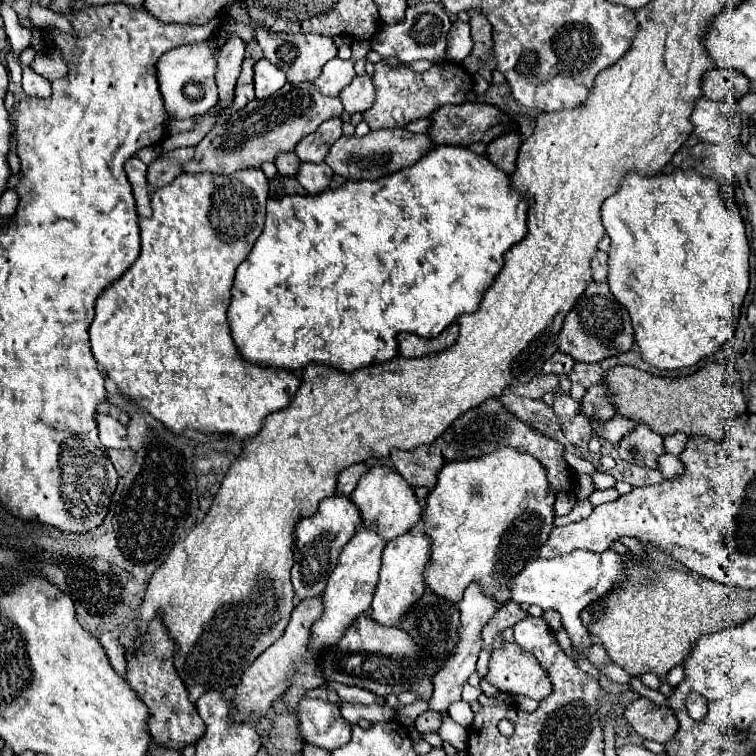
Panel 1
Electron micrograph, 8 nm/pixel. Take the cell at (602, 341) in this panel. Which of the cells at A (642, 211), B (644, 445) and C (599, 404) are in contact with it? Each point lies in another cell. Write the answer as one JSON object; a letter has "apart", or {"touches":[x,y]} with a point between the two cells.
{"A":{"touches":[623,306]},"B":"apart","C":"apart"}

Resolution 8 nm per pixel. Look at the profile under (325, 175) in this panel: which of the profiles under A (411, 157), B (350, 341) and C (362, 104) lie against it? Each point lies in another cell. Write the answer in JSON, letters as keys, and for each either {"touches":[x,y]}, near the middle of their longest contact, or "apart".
{"A":{"touches":[330,167]},"B":{"touches":[318,192]},"C":"apart"}

